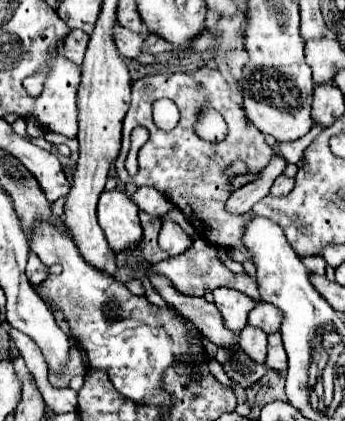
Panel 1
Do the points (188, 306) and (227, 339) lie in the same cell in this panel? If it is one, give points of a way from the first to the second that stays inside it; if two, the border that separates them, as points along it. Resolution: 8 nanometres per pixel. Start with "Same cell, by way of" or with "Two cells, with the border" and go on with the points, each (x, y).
Same cell, by way of (209, 320)

